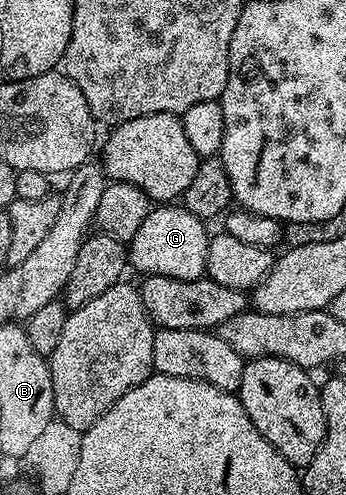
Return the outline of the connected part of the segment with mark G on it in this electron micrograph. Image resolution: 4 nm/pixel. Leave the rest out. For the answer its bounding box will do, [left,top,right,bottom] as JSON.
[128,206,211,280]

